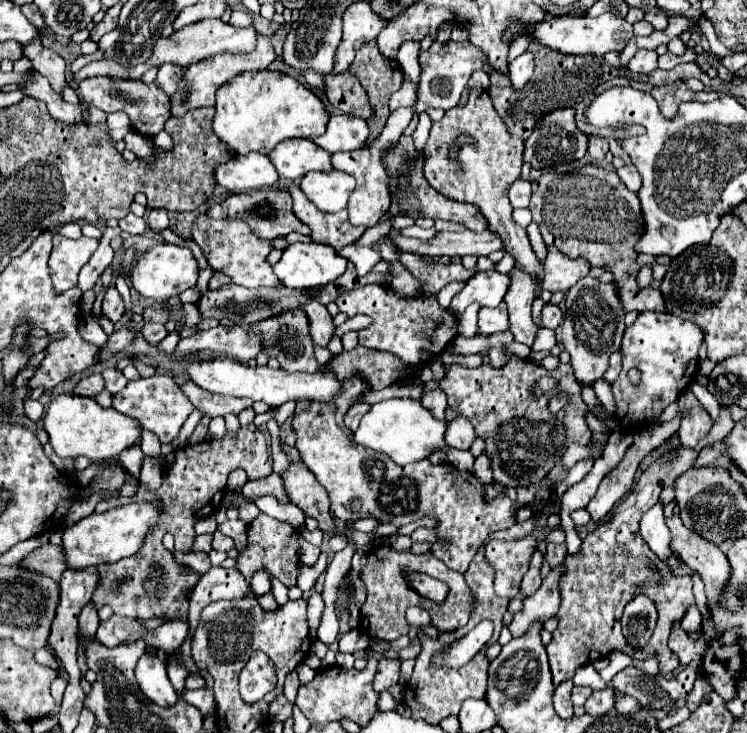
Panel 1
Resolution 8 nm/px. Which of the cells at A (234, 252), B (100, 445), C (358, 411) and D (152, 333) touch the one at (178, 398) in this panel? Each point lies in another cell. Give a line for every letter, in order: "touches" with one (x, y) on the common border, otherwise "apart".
A: apart
B: touches (129, 415)
C: apart
D: apart

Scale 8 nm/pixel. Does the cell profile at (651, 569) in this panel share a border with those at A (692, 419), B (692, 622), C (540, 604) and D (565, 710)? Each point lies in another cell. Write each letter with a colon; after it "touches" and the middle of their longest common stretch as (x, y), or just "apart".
A: touches (699, 442)
B: touches (686, 610)
C: touches (558, 589)
D: touches (563, 681)

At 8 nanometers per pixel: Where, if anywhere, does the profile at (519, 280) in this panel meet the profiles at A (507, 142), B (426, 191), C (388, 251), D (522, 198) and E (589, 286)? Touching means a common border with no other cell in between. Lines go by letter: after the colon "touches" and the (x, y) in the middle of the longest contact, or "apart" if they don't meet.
A: touches (528, 272)
B: apart
C: apart
D: apart
E: apart

